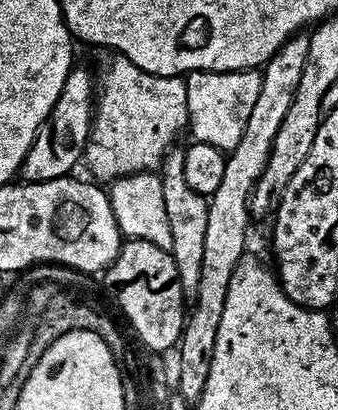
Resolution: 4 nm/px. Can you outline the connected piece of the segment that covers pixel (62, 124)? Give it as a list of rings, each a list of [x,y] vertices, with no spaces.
[[[80,66],[73,67],[66,82],[62,86],[62,94],[58,94],[58,102],[50,110],[50,114],[42,122],[30,150],[26,150],[24,161],[20,163],[19,175],[27,183],[50,182],[54,178],[62,178],[73,171],[72,167],[84,159],[84,148],[88,145],[88,136],[92,133],[92,117],[94,115],[94,76]]]

